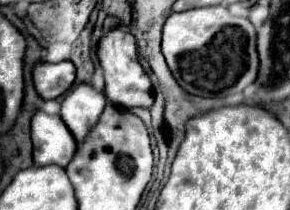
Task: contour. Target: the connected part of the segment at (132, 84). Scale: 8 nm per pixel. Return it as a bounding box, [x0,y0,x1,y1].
[97,28,153,108]

